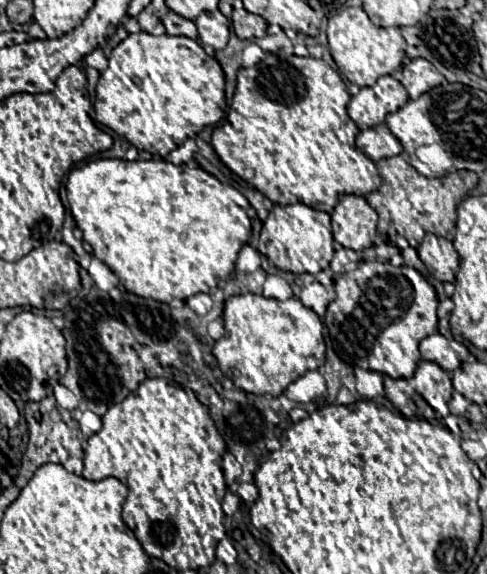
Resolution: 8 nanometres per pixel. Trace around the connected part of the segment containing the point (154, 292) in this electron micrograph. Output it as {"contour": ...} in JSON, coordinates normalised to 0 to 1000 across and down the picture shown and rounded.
{"contour":[[[314,272],[304,280],[261,280],[251,277],[201,277],[177,284],[177,287],[164,287],[164,291],[152,291],[140,305],[140,315],[136,315],[136,333],[140,333],[140,354],[144,354],[144,368],[156,382],[156,392],[160,399],[172,406],[172,420],[185,423],[189,430],[189,441],[209,455],[218,458],[246,486],[246,493],[259,500],[259,507],[283,514],[283,517],[300,517],[300,521],[316,521],[316,524],[329,524],[329,528],[349,528],[353,521],[386,521],[402,510],[427,510],[435,514],[444,503],[448,503],[448,493],[468,486],[468,479],[480,472],[480,462],[485,462],[485,448],[489,448],[489,437],[497,434],[501,423],[509,423],[513,416],[513,378],[507,375],[513,355],[509,347],[485,333],[480,326],[472,322],[460,322],[452,319],[439,305],[423,301],[419,294],[411,291],[386,291],[386,287],[357,287],[333,274]]]}

